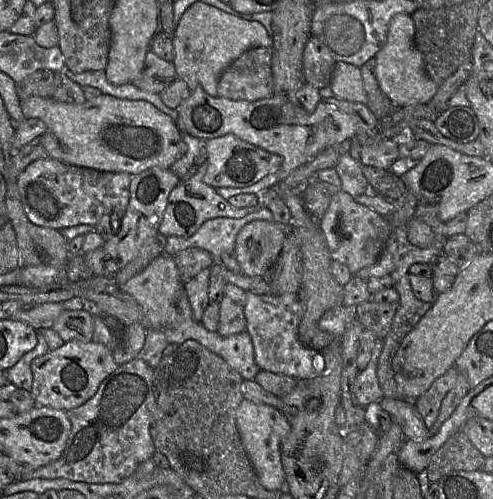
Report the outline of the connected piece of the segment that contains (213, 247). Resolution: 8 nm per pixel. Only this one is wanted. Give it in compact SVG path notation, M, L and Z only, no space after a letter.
M267 207L239 219L213 218L206 221L190 237L167 237L165 254L174 257L183 250L199 248L208 251L215 263L220 263L222 253L234 250L236 236L241 228L255 220L274 221L273 214Z

